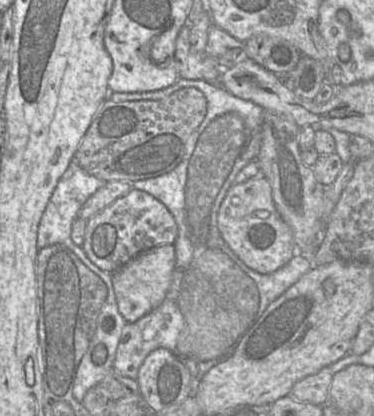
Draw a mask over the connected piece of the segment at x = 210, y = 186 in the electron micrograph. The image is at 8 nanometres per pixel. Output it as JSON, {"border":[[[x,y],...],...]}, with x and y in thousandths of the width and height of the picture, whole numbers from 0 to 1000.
{"border":[[[479,188],[463,204],[420,219],[324,224],[294,221],[286,236],[307,243],[425,240],[463,221],[519,209],[535,216],[553,248],[548,284],[511,322],[495,373],[460,411],[422,425],[369,433],[353,450],[388,459],[425,481],[460,514],[473,538],[468,591],[468,639],[457,685],[433,728],[361,774],[337,779],[324,798],[302,875],[324,901],[361,911],[390,856],[420,837],[441,837],[487,865],[492,882],[513,906],[513,945],[537,909],[529,887],[537,877],[586,858],[612,858],[644,810],[693,767],[709,743],[791,680],[832,644],[829,613],[783,615],[743,649],[695,659],[660,642],[596,577],[580,543],[586,500],[612,452],[628,442],[642,409],[682,385],[698,349],[701,291],[706,264],[668,243],[620,228],[586,202],[561,202],[548,192]]]}

